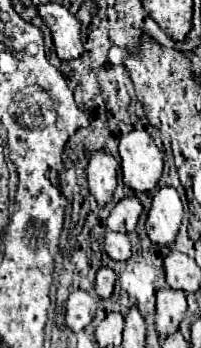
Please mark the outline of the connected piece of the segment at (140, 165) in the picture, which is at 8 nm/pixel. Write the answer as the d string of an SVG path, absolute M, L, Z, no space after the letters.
M133 130L119 142L123 182L135 192L149 192L163 174L163 152L145 130Z

